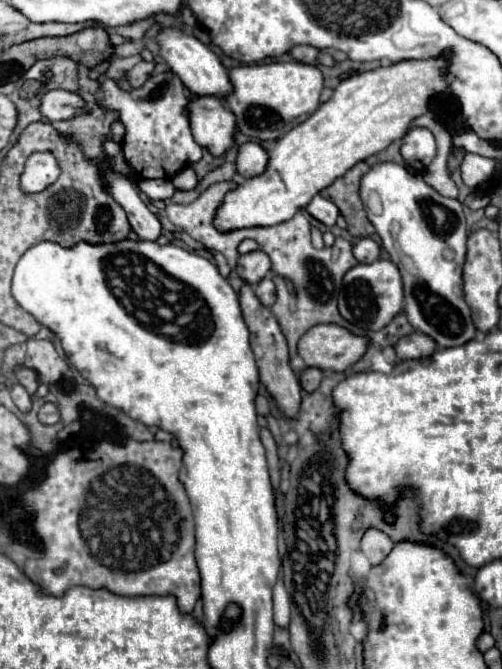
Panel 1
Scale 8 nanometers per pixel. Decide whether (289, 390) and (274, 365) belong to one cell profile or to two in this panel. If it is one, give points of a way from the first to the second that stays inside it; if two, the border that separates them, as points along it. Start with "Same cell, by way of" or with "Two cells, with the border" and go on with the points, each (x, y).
Same cell, by way of (276, 381)

